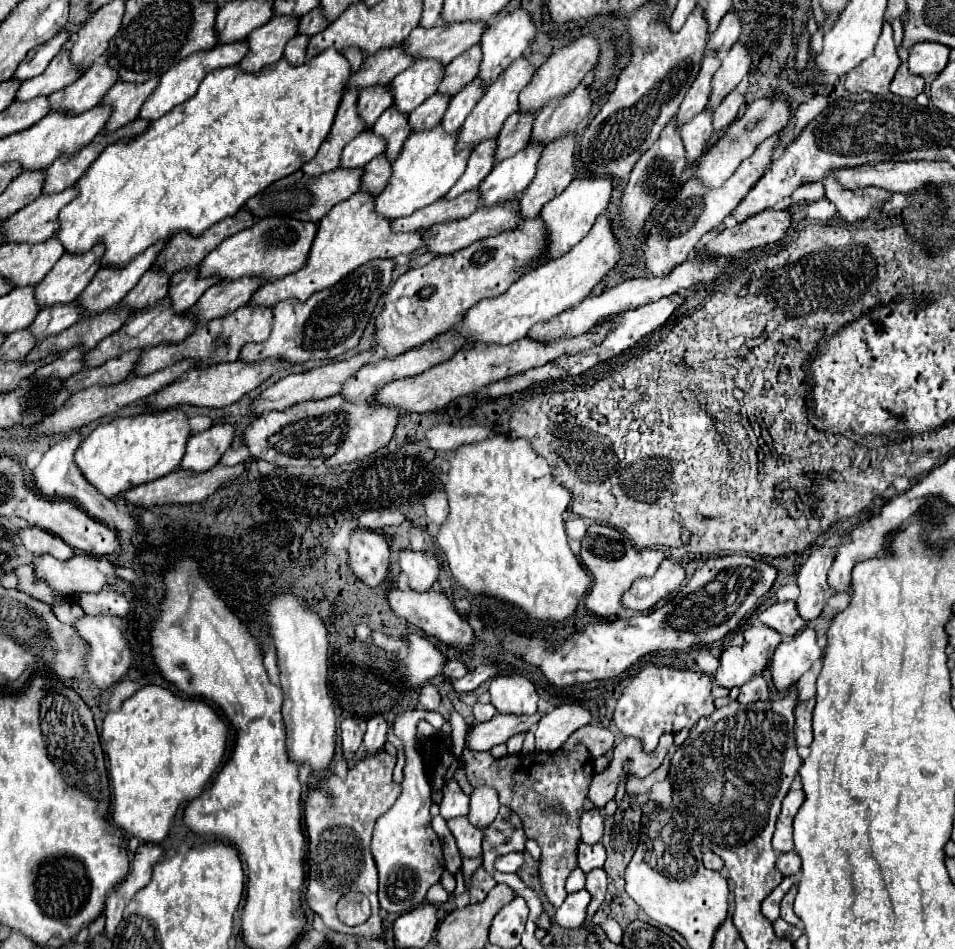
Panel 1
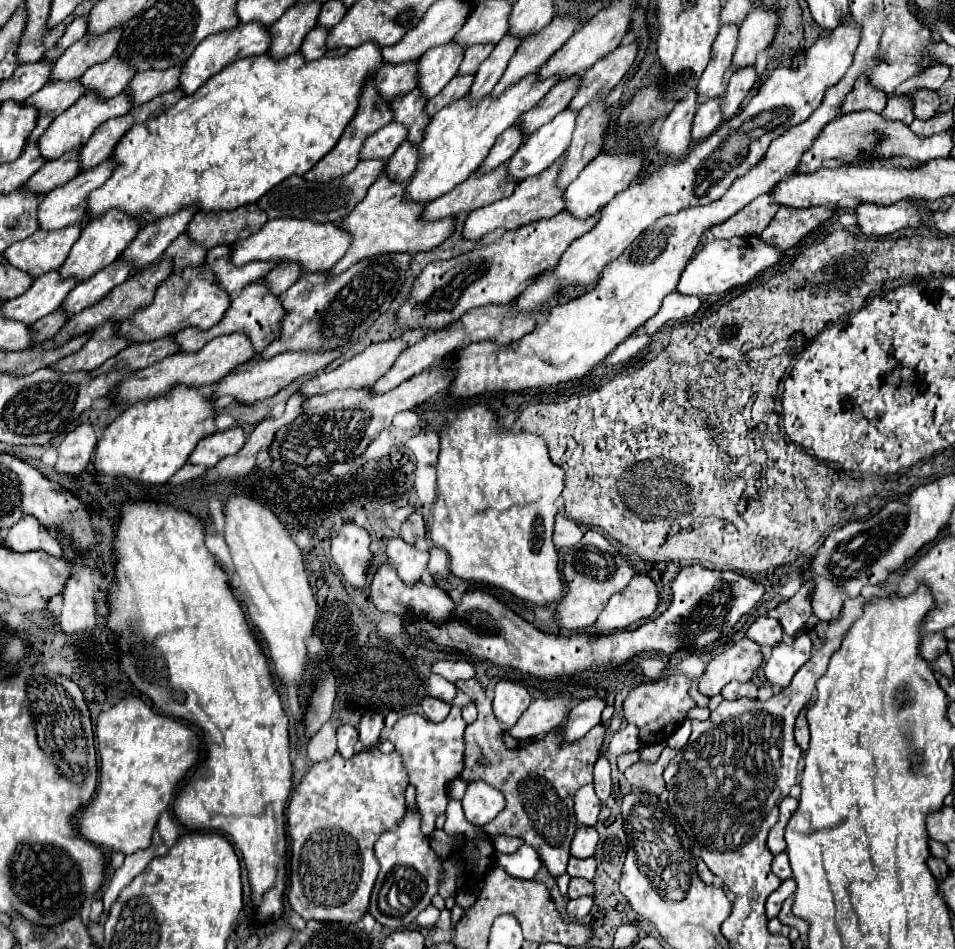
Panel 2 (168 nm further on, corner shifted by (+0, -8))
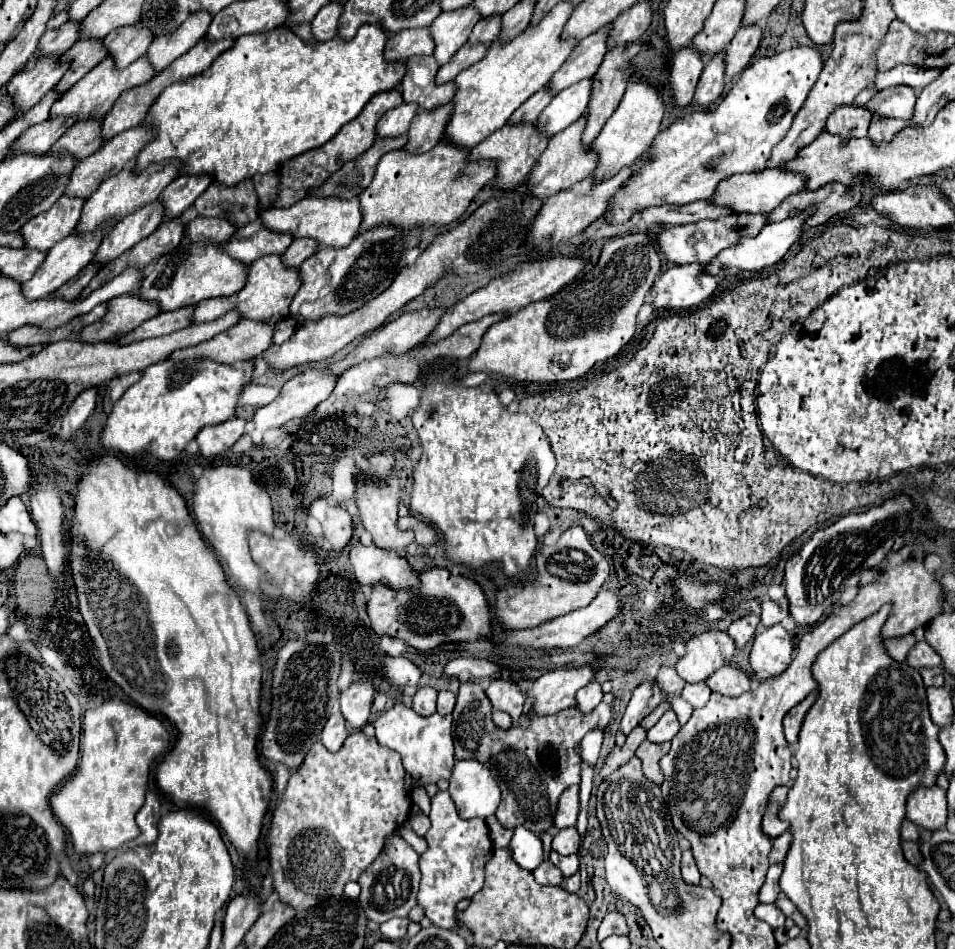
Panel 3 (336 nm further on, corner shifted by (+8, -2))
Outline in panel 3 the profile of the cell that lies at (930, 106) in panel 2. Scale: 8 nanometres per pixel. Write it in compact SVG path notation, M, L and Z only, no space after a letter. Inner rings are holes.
M890 86L880 90L866 106L874 114L886 114L890 118L902 118L910 120L914 116L914 106L916 106L916 92L910 86Z

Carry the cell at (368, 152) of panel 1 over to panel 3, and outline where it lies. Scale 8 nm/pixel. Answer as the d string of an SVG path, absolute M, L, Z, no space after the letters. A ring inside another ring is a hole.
M400 104L400 106L388 110L388 114L384 114L376 124L376 136L378 138L404 136L408 130L408 124L416 112L418 112L418 106L414 106L414 104Z

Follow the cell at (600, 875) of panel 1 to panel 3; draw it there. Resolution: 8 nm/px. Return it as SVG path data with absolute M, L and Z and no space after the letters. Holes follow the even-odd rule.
M542 862L532 874L540 884L550 884L550 886L560 886L564 880L564 874L552 862Z

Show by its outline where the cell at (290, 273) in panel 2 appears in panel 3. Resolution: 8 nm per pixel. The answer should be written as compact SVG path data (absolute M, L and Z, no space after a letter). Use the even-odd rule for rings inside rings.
M296 238L296 240L288 246L288 250L282 254L282 262L284 262L284 266L288 266L288 268L298 268L298 266L300 266L306 258L310 258L316 250L318 250L318 246L314 246L314 242Z

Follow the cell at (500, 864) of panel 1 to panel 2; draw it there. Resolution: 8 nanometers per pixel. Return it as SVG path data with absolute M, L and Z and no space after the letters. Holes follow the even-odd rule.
M522 844L518 852L510 856L496 852L496 864L502 866L510 876L524 878L524 880L532 880L536 872L542 868L542 860L538 852L528 844Z

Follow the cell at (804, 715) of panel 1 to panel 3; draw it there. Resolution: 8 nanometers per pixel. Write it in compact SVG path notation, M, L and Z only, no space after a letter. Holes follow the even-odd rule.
M810 692L800 704L796 704L784 718L784 734L786 734L786 740L790 742L792 748L796 748L796 742L798 742L798 730L800 730L800 724L808 712L808 708L814 704L818 692Z

